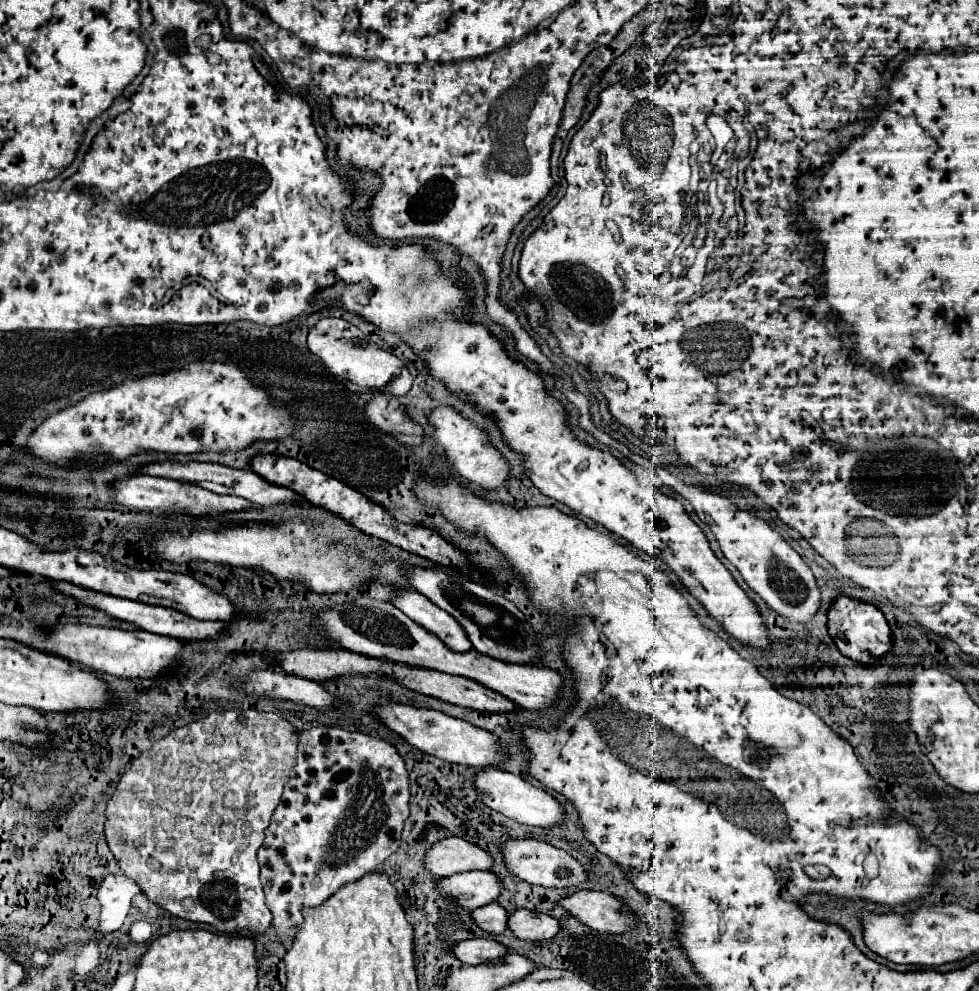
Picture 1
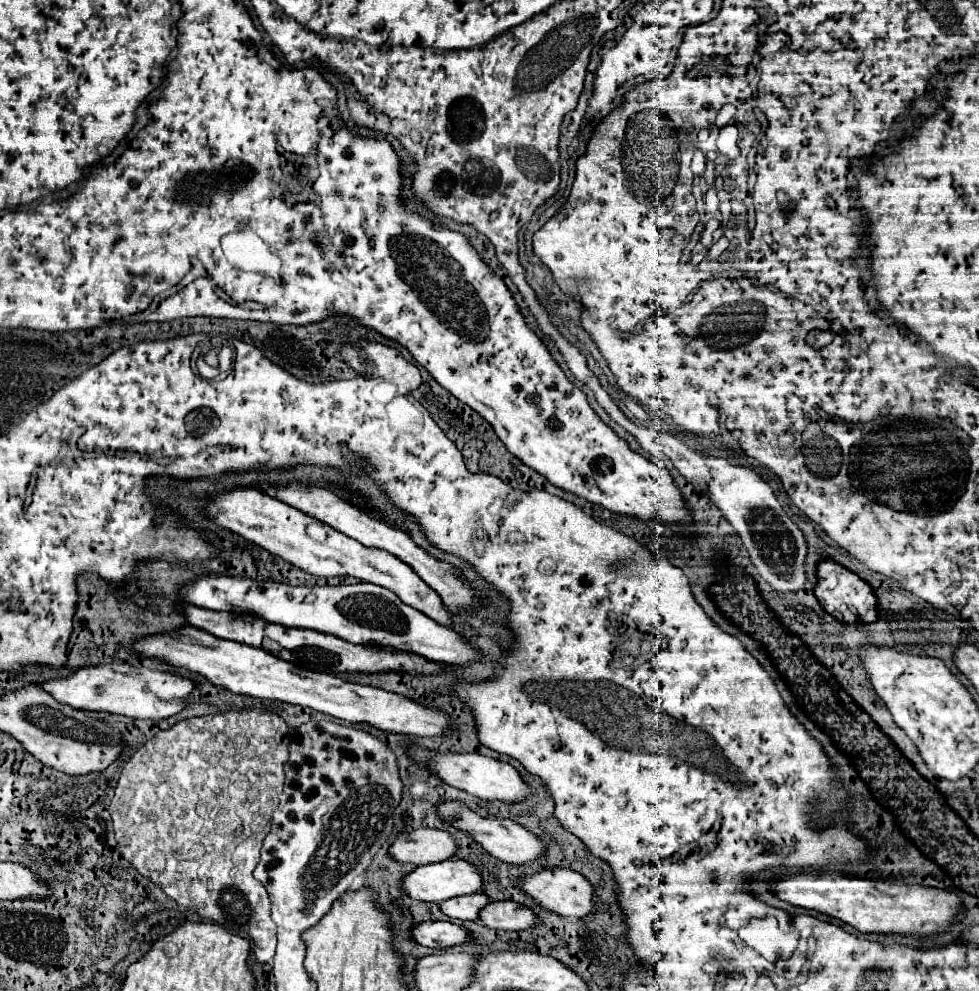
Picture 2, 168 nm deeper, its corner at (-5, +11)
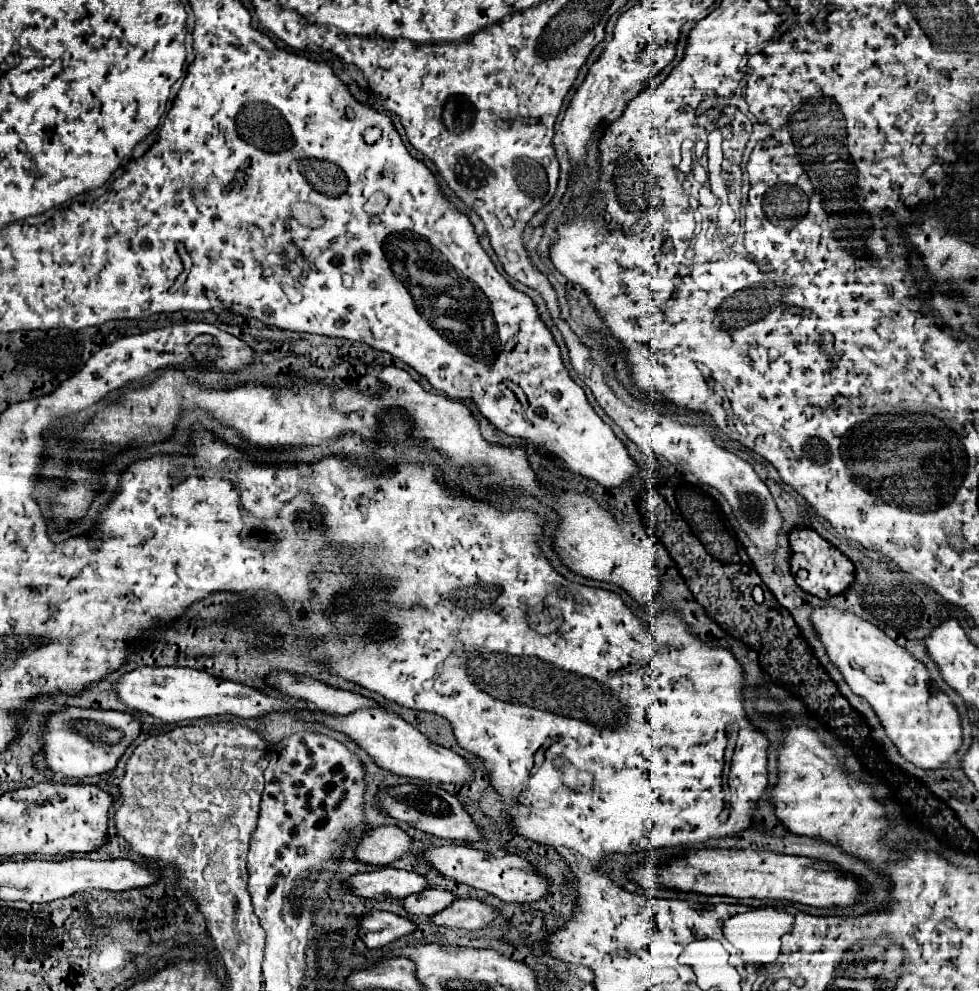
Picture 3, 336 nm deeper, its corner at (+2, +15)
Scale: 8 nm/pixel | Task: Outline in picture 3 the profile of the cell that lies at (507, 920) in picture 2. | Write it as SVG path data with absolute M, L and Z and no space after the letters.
M466 898L466 900L456 900L446 910L432 916L432 922L438 926L446 926L446 928L478 930L478 928L484 928L490 922L494 922L498 918L498 914L500 914L500 910L488 906L486 902Z

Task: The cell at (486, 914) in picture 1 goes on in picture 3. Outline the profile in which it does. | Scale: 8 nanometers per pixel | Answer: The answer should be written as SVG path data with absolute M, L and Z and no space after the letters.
M428 888L420 894L408 896L404 898L404 908L410 914L426 914L426 916L434 916L436 912L442 912L444 908L448 908L448 904L452 904L456 900L456 896L444 888Z

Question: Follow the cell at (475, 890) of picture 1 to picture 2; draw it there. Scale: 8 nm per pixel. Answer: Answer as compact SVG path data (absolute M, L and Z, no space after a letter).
M443 860L417 866L401 878L401 888L409 898L421 902L443 902L453 896L473 894L481 888L481 876L465 860Z

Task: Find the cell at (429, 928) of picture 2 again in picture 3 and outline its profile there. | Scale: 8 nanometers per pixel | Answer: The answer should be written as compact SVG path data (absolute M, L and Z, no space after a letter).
M372 912L362 918L358 934L368 948L384 948L398 938L410 936L416 932L416 924L408 918L402 918L392 912Z

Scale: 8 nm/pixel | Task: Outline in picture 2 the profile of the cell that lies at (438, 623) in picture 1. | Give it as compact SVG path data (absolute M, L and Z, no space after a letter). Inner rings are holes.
M239 488L227 494L219 494L213 496L209 500L207 506L207 516L227 528L233 530L235 534L243 536L245 540L269 550L275 556L281 556L283 560L295 564L297 568L315 574L315 576L353 576L359 578L361 582L371 582L377 586L383 586L391 592L395 592L405 604L415 606L415 610L423 612L425 616L433 618L437 624L443 626L451 626L451 618L449 612L443 608L441 598L435 594L435 590L431 590L413 570L411 566L407 566L405 562L401 562L397 556L393 556L391 552L383 552L379 548L369 548L363 546L361 542L345 536L343 532L315 520L313 516L303 514L301 510L279 502L259 490L253 488ZM309 524L321 524L327 532L325 540L315 540L307 534L307 526Z

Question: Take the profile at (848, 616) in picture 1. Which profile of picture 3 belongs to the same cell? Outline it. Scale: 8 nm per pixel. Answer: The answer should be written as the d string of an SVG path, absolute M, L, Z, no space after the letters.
M810 528L794 530L790 534L790 546L792 546L792 560L790 560L792 574L796 576L796 582L804 592L820 600L828 600L830 596L844 594L850 588L850 584L854 584L856 578L854 564L838 548L820 538L814 530Z

